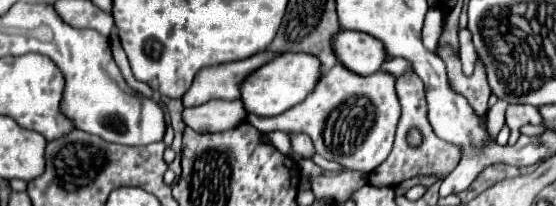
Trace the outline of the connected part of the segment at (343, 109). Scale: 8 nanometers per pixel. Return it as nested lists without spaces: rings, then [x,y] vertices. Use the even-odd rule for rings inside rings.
[[[338,63],[326,75],[320,77],[320,81],[316,83],[316,89],[300,105],[294,105],[292,109],[288,109],[288,111],[284,111],[282,115],[276,115],[276,117],[248,115],[246,121],[250,125],[254,125],[260,133],[270,133],[270,131],[278,131],[278,129],[284,131],[284,133],[294,133],[294,131],[308,133],[314,141],[316,153],[322,155],[324,159],[336,161],[344,169],[350,169],[350,171],[370,173],[388,157],[392,143],[394,143],[398,119],[400,119],[400,101],[398,101],[396,91],[394,91],[394,77],[392,75],[376,71],[372,75],[362,77],[362,75],[350,73],[346,67],[342,67]]]

